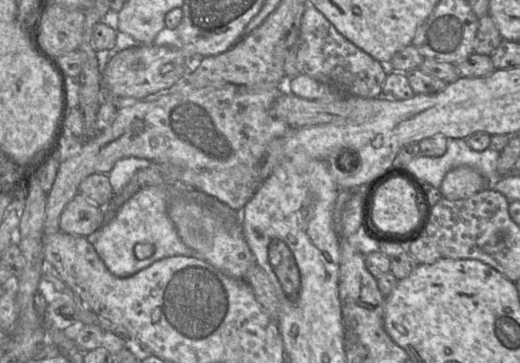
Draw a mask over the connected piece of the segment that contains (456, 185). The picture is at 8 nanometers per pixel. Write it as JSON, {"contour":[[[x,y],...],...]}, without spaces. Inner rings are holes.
{"contour":[[[461,165],[449,170],[443,177],[439,190],[448,200],[467,198],[489,188],[488,181],[474,168]]]}

